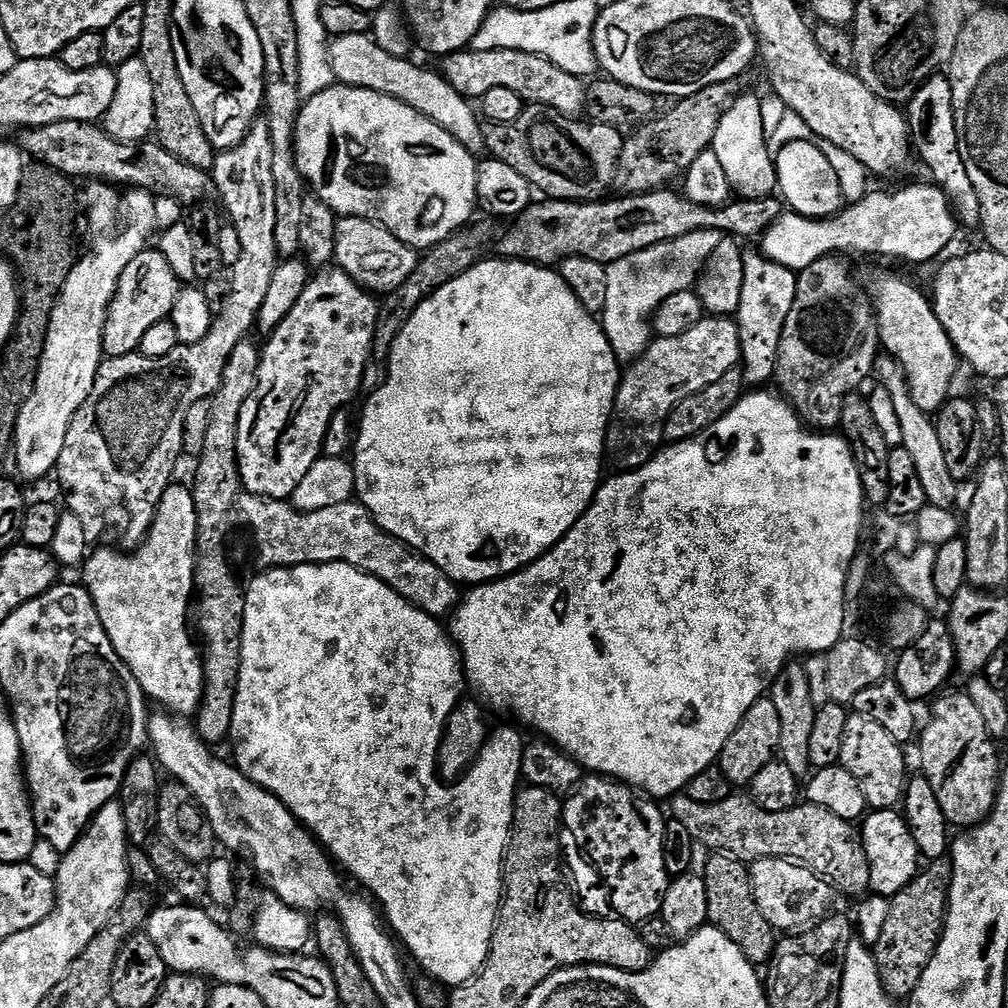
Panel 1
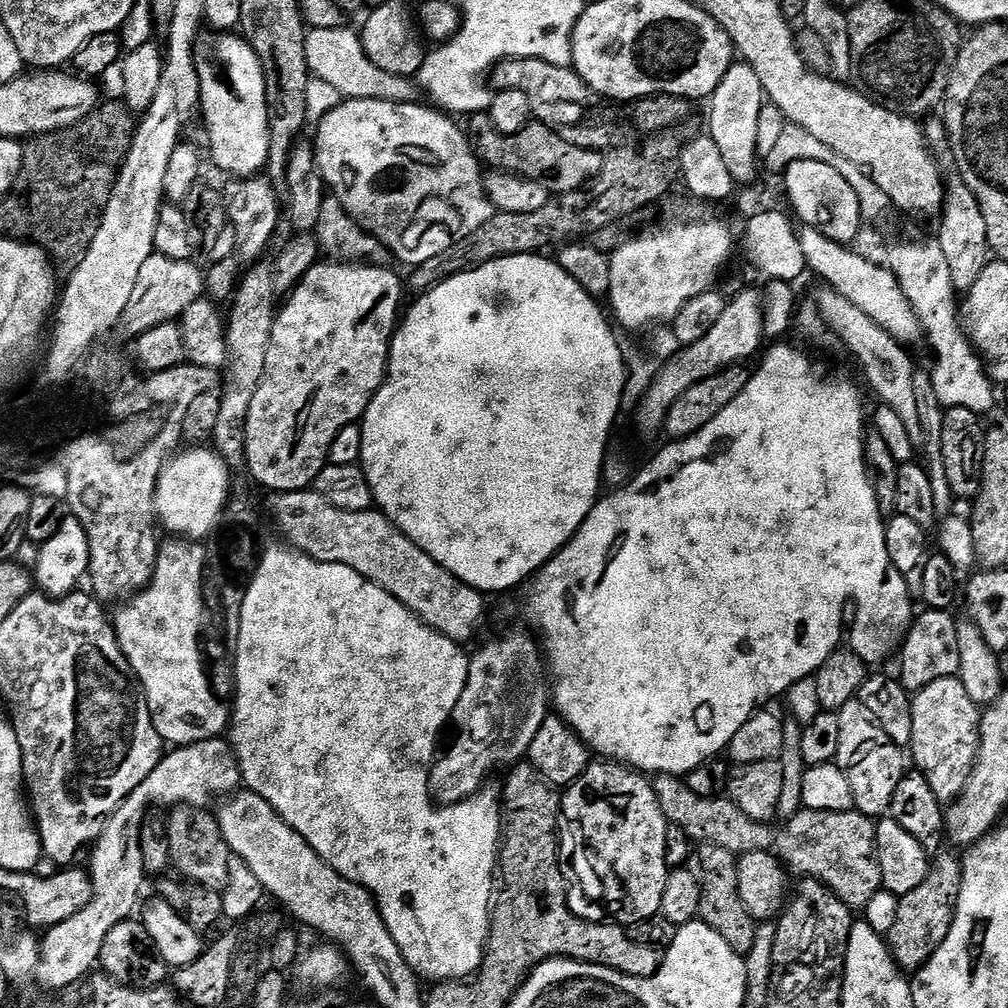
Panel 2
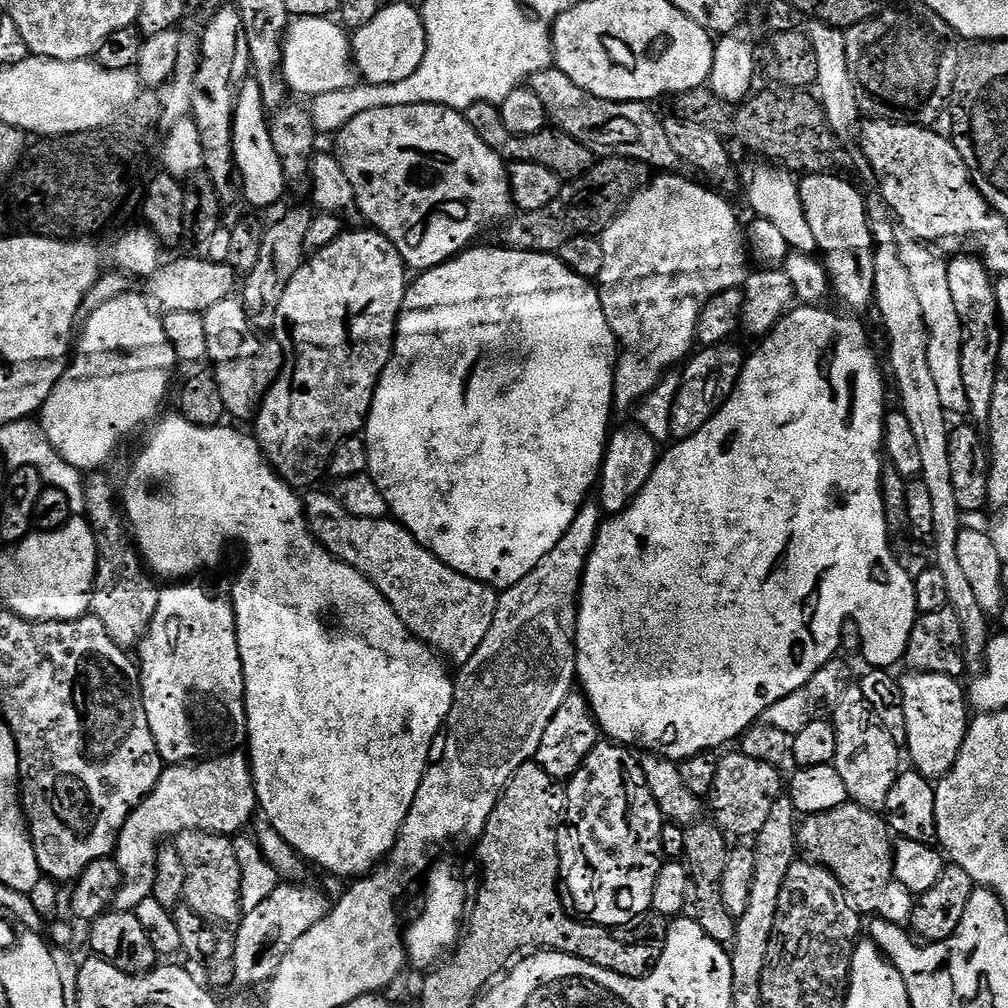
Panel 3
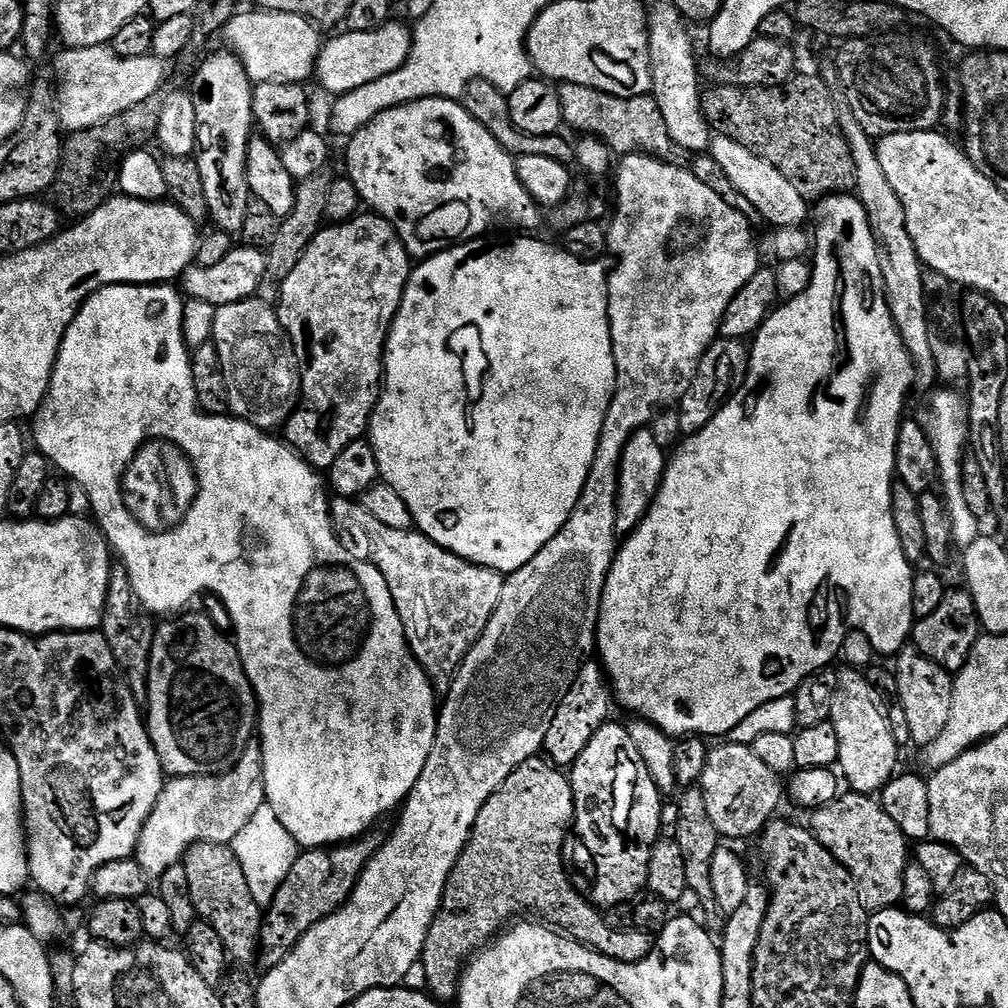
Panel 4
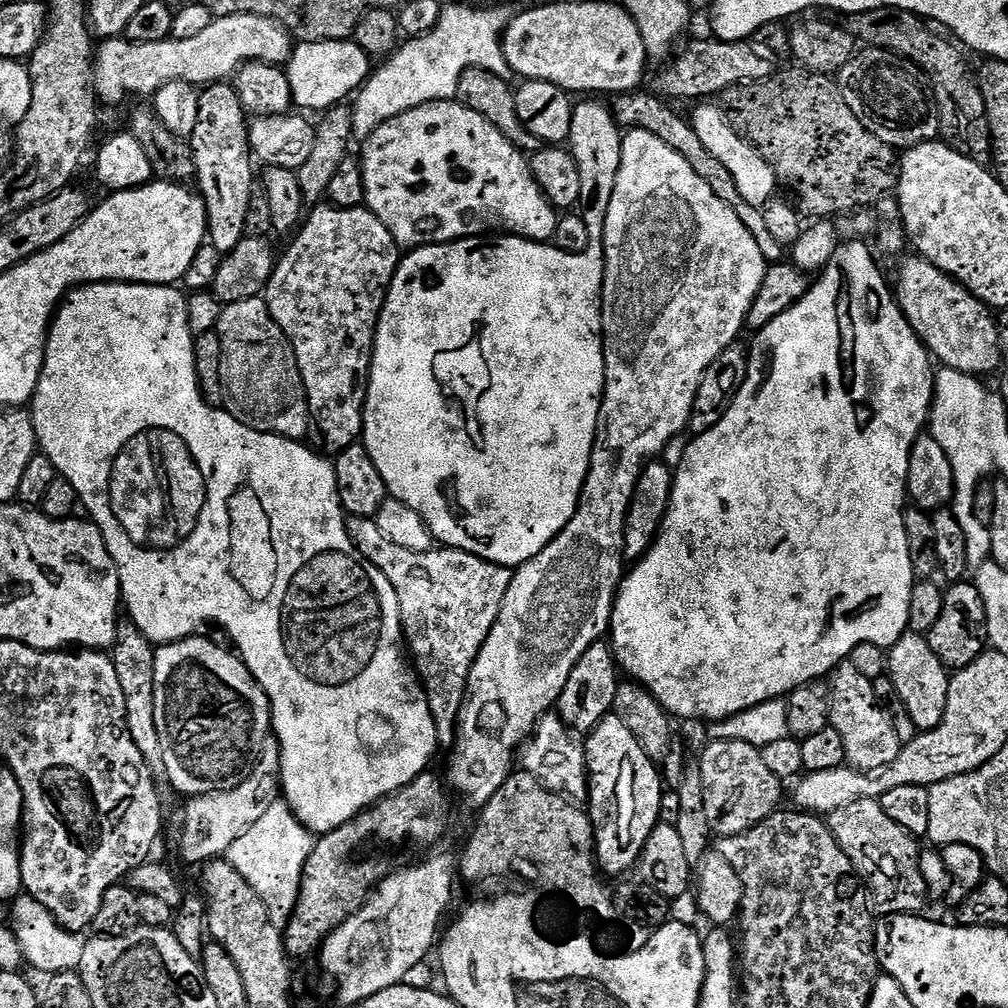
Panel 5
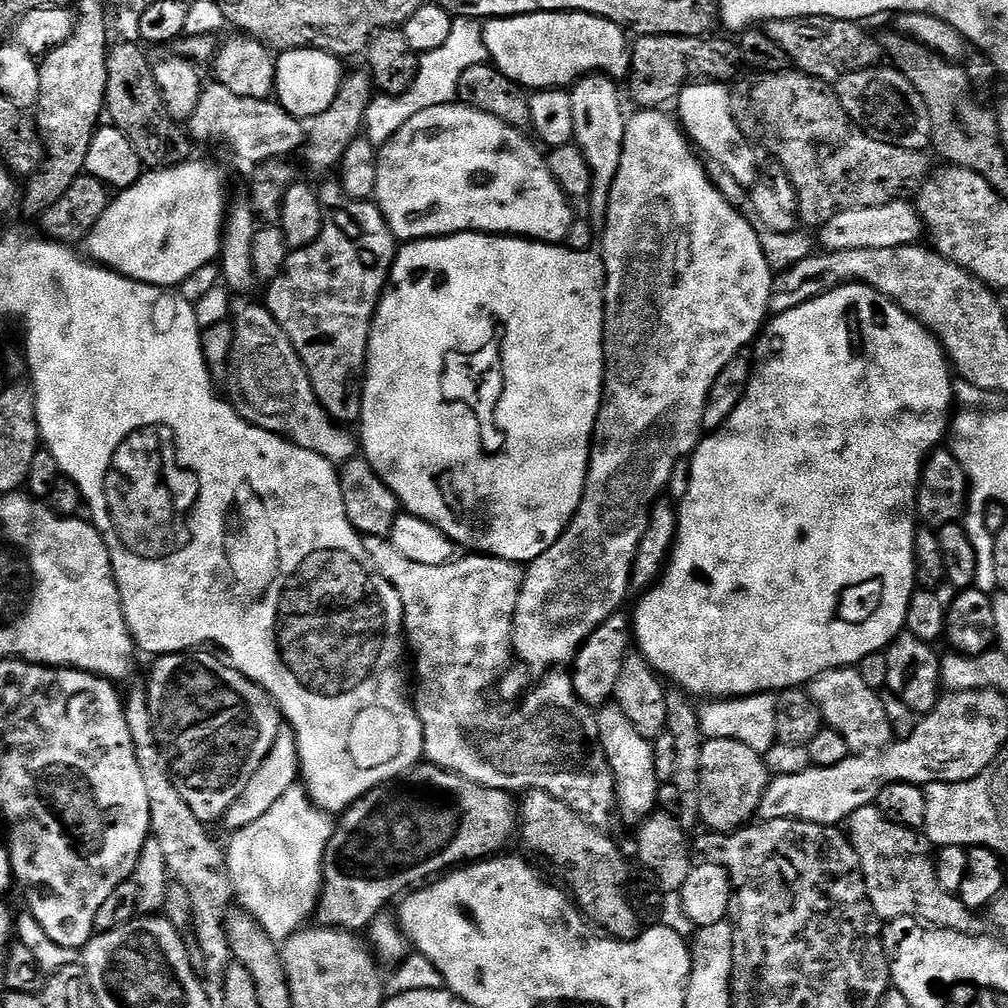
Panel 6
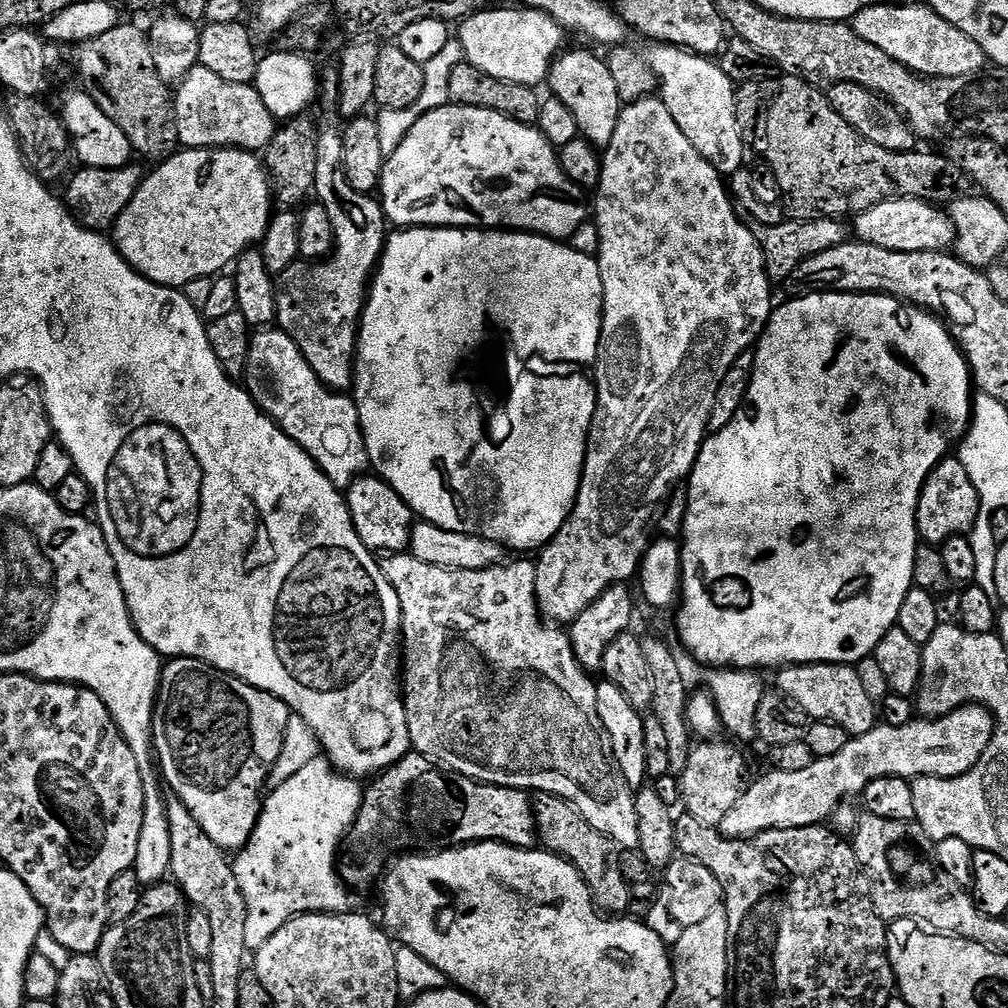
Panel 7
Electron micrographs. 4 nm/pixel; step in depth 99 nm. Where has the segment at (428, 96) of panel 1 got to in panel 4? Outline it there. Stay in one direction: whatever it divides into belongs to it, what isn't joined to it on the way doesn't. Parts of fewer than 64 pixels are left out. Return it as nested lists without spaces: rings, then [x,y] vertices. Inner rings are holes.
[[[241,11],[222,33],[223,39],[232,43],[231,51],[242,62],[246,74],[256,84],[304,84],[311,76],[313,79],[322,49],[321,29],[298,14],[255,11]]]

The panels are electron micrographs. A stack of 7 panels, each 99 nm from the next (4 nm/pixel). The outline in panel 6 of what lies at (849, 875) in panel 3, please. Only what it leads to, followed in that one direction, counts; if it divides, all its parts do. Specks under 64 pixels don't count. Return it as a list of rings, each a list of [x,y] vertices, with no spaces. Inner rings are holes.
[[[869,806],[854,810],[854,814],[846,821],[846,832],[860,859],[860,868],[864,871],[864,881],[868,887],[868,897],[881,921],[896,920],[899,916],[913,916],[914,919],[921,920],[920,924],[924,926],[950,930],[967,936],[985,935],[985,921],[981,917],[980,921],[976,917],[979,915],[964,905],[957,893],[942,890],[942,882],[938,882],[936,873],[933,849],[919,831],[890,822],[881,814],[879,807]]]

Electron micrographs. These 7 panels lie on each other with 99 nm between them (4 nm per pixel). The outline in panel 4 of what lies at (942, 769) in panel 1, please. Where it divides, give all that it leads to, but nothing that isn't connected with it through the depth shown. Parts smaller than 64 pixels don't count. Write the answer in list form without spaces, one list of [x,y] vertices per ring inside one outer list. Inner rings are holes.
[[[908,646],[895,657],[894,665],[898,694],[902,710],[906,710],[906,726],[910,726],[910,741],[913,745],[932,744],[942,730],[946,730],[946,722],[950,722],[950,702],[952,701],[953,677],[942,666],[930,662],[914,647]]]

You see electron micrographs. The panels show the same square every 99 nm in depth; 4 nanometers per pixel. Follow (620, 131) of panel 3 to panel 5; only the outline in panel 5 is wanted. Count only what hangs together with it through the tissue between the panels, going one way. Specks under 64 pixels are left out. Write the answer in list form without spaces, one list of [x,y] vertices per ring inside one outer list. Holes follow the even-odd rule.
[[[637,90],[631,94],[620,94],[613,99],[616,101],[611,101],[610,107],[612,115],[616,117],[616,123],[624,130],[645,128],[658,134],[658,138],[662,138],[666,142],[666,146],[674,146],[674,150],[678,150],[678,154],[682,154],[682,158],[686,158],[690,162],[690,166],[694,166],[694,174],[698,174],[698,178],[705,180],[714,190],[714,194],[718,194],[718,198],[722,198],[722,202],[726,202],[736,211],[738,218],[746,226],[746,230],[750,230],[750,234],[754,234],[754,242],[758,242],[758,250],[762,250],[764,259],[769,262],[783,261],[786,256],[786,246],[782,242],[778,242],[778,238],[773,238],[770,235],[770,229],[766,226],[766,218],[762,209],[758,206],[750,206],[750,202],[746,202],[746,198],[742,198],[742,194],[738,194],[738,186],[734,186],[734,177],[731,176],[730,170],[726,170],[726,166],[722,166],[722,162],[718,162],[718,158],[714,158],[714,154],[710,154],[710,150],[706,150],[706,145],[703,144],[702,138],[698,138],[691,123],[685,117],[683,120],[671,108],[672,104],[667,99],[661,98],[651,91],[649,91],[650,93],[644,91]]]

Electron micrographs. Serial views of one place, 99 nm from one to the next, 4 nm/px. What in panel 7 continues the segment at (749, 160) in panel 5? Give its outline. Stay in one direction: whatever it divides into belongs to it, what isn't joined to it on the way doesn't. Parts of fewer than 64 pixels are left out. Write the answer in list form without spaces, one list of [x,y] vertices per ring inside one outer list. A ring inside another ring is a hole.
[[[656,46],[653,47],[653,52],[647,53],[647,60],[652,64],[653,70],[659,80],[659,95],[662,97],[664,104],[670,110],[670,114],[674,118],[674,122],[678,122],[678,126],[682,130],[682,134],[686,134],[686,138],[690,138],[693,146],[704,155],[707,160],[717,168],[722,174],[735,174],[745,167],[744,164],[744,134],[746,138],[745,129],[742,127],[739,116],[736,113],[736,94],[737,85],[733,84],[730,78],[726,78],[726,74],[720,69],[719,63],[713,62],[711,59],[696,55],[695,52],[689,52],[683,48],[673,48],[671,46]]]

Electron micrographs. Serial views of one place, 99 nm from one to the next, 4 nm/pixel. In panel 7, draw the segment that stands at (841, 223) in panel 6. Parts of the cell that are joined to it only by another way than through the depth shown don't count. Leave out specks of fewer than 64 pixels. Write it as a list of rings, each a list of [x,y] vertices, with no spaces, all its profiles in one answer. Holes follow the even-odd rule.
[[[884,200],[855,217],[855,239],[874,246],[886,246],[886,250],[942,252],[951,249],[954,244],[952,220],[947,211],[939,212],[936,208],[939,207],[927,200]]]

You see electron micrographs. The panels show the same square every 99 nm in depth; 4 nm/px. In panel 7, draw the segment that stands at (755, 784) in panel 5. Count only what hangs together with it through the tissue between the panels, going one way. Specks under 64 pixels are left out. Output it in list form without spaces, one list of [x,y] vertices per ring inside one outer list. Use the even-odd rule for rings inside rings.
[[[720,742],[697,743],[688,759],[683,761],[684,773],[679,773],[678,776],[678,792],[682,797],[682,804],[684,800],[685,806],[688,807],[685,808],[687,815],[698,818],[702,826],[711,828],[719,828],[722,818],[726,818],[726,814],[730,814],[730,810],[740,804],[746,789],[744,775],[748,772],[742,753],[716,743]]]

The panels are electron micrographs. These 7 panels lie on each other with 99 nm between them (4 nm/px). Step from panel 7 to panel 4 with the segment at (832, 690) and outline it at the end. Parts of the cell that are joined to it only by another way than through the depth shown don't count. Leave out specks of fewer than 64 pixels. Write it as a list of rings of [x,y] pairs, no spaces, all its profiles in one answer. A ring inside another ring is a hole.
[[[845,670],[838,676],[836,693],[832,699],[830,723],[838,734],[839,775],[843,783],[853,792],[879,794],[897,775],[896,752],[898,745],[894,742],[894,730],[890,730],[888,706],[870,686],[867,675],[860,670]]]

